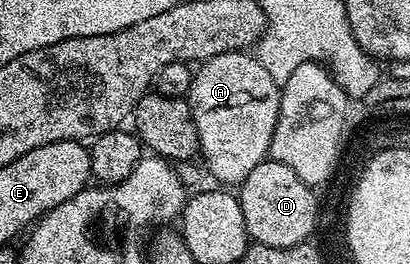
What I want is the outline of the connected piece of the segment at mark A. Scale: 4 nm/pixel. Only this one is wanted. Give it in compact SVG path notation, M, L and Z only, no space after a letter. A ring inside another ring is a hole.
M247 51L223 52L214 58L203 61L195 69L192 77L192 89L187 94L187 102L194 114L194 126L198 130L198 142L200 143L199 155L204 156L204 164L212 171L216 180L221 180L224 186L239 186L268 156L270 142L274 138L274 126L278 122L278 110L280 109L281 85L266 74L266 66L256 61L255 55Z

